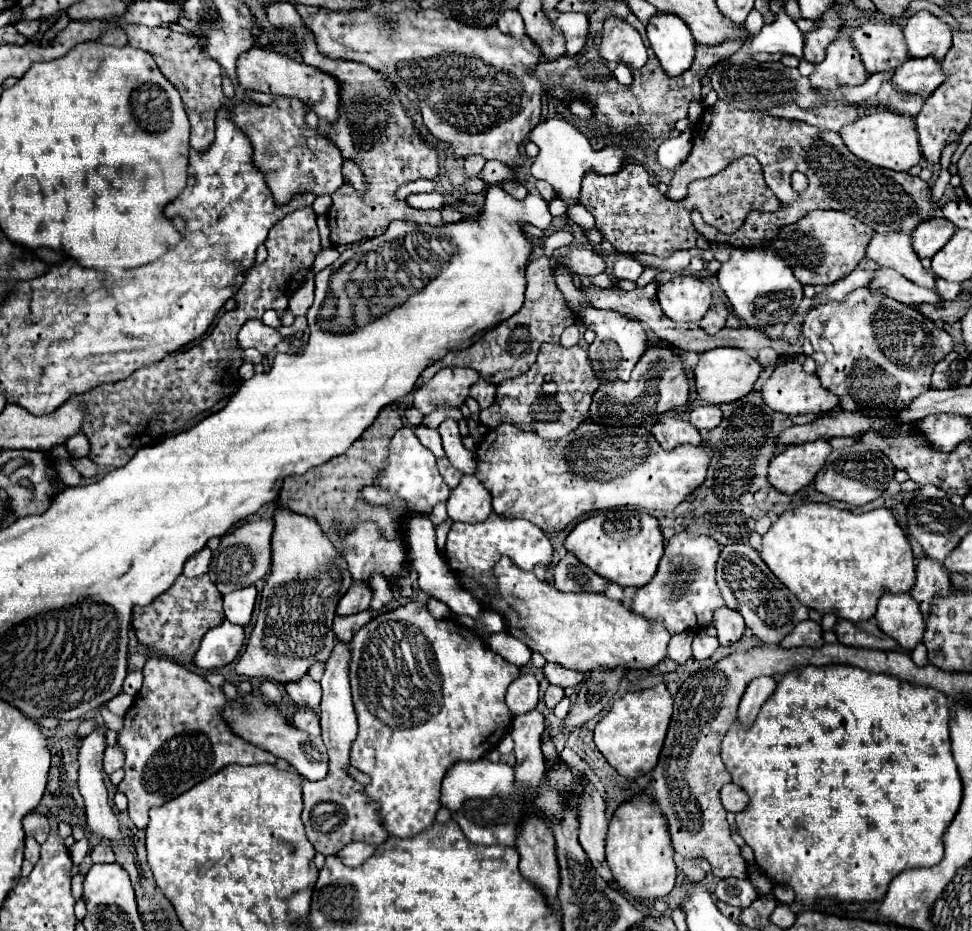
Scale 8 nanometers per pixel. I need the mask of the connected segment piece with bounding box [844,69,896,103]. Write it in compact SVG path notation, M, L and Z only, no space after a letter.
M890 69L890 71L875 73L871 75L868 80L856 87L844 87L844 96L853 103L859 103L867 98L875 95L884 81L887 81L892 77L896 69Z

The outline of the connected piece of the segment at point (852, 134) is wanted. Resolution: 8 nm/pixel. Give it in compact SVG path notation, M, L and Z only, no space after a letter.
M876 111L870 115L862 115L854 123L844 125L840 129L840 137L848 151L852 151L852 155L856 155L858 159L892 171L908 171L922 157L914 121L904 119L904 115L896 115L892 111Z

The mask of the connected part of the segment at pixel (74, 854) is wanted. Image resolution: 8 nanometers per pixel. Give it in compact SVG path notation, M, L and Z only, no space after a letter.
M83 838L71 846L71 859L74 864L79 865L84 860L88 845L88 839Z

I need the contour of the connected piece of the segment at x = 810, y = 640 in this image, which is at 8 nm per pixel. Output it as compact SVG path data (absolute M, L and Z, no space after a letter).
M806 619L802 623L798 623L794 627L794 631L790 635L786 635L780 643L780 647L784 649L790 649L790 647L822 647L824 645L824 639L822 639L822 627L812 621L812 619Z

